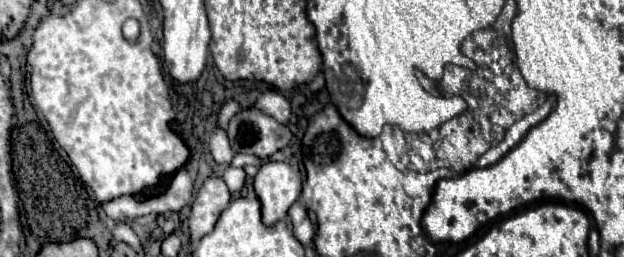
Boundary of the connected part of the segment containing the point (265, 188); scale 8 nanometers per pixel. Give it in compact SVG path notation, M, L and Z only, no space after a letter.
M270 161L256 173L254 191L262 201L262 221L266 225L274 225L276 221L286 217L290 205L300 197L300 171L292 169L292 165L288 163Z

